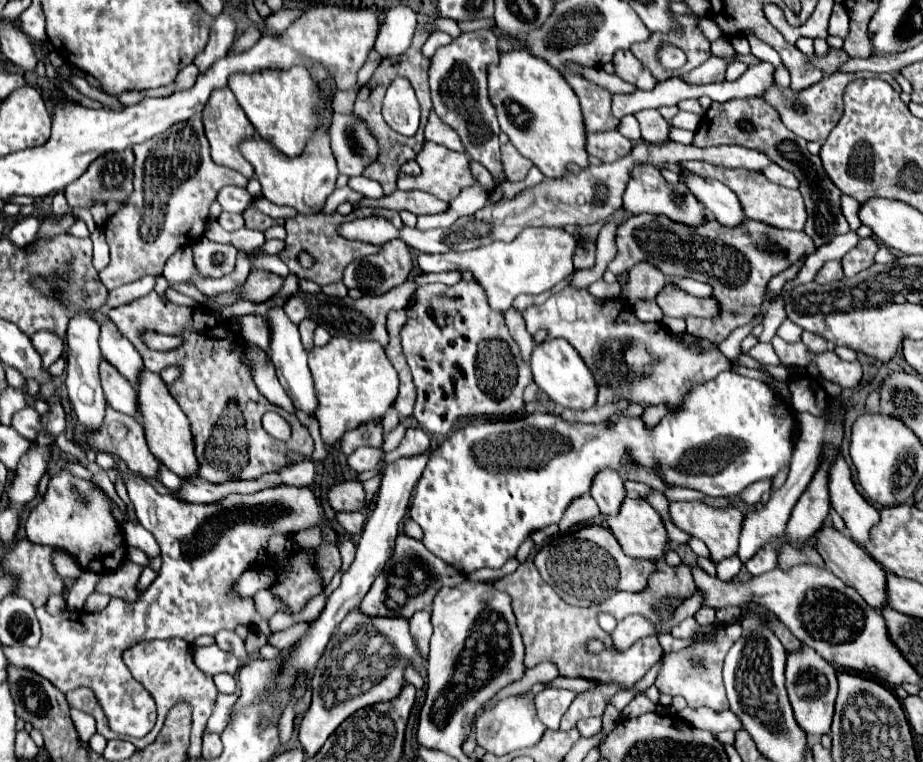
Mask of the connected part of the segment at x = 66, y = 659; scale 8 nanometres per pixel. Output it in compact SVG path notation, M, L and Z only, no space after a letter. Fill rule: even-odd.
M137 478L127 480L127 492L135 506L141 526L155 536L161 548L163 564L157 578L147 588L147 592L141 594L135 602L127 602L123 598L113 596L109 606L95 614L83 610L79 612L65 610L59 616L51 616L45 608L39 608L37 616L41 618L41 630L43 630L41 642L35 648L29 646L5 648L5 656L15 666L33 668L33 672L39 672L43 678L51 680L61 692L71 692L77 688L93 690L113 732L131 738L143 738L155 726L155 702L151 694L137 680L133 680L127 666L121 660L121 652L131 648L137 642L153 640L153 638L179 636L189 644L193 644L197 636L203 634L215 636L221 630L235 630L239 624L261 632L265 638L273 636L273 630L269 628L269 620L257 612L255 600L251 596L239 596L235 584L241 578L241 574L247 572L249 568L261 568L269 564L267 544L271 536L275 534L293 536L301 530L319 526L321 510L319 510L319 500L309 486L295 488L295 486L279 484L253 494L229 494L223 500L211 504L189 504L173 496L161 496L155 492L153 486Z

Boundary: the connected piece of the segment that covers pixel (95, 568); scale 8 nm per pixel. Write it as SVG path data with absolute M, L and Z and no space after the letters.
M57 472L49 480L43 502L31 510L25 520L25 532L29 540L37 544L49 544L69 552L85 570L105 574L115 570L125 560L125 540L119 524L113 520L107 496L91 482L81 480L67 472Z

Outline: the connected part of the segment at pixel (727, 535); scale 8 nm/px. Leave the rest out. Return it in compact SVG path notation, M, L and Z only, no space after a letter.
M671 502L669 514L671 514L671 520L675 522L675 526L679 526L685 532L691 532L693 536L697 536L705 542L713 562L721 562L723 558L731 558L737 554L737 540L741 536L741 528L743 528L743 520L745 520L745 516L739 510L735 510L735 508L715 510L711 506L705 506L703 502Z

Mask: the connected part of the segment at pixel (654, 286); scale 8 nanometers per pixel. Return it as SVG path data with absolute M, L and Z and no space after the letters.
M641 262L637 268L631 268L627 282L621 286L621 298L629 306L635 306L639 300L655 300L665 282L665 276L655 266Z

